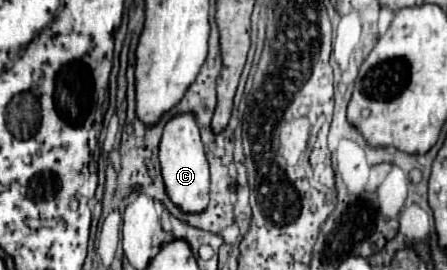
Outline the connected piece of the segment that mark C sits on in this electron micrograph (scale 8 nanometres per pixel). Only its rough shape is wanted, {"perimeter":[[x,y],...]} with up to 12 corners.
{"perimeter":[[191,113],[173,117],[159,161],[183,213],[209,205],[209,165]]}

